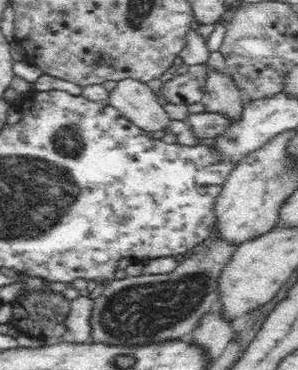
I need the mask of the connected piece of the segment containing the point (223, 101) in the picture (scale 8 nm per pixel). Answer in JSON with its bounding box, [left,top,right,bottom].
[187,65,243,119]

